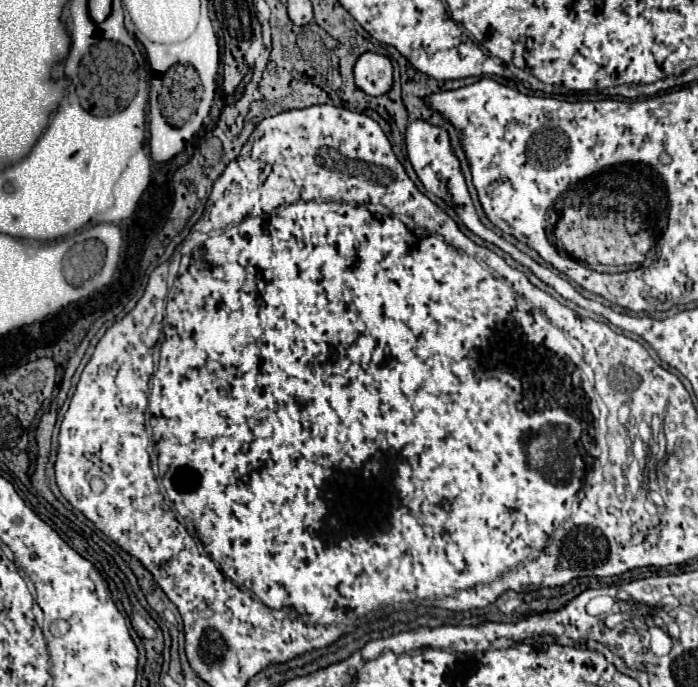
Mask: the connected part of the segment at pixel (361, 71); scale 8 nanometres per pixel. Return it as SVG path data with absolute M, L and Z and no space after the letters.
M366 52L358 58L354 66L354 78L358 88L362 88L370 96L382 96L392 90L394 72L392 64L386 56Z

